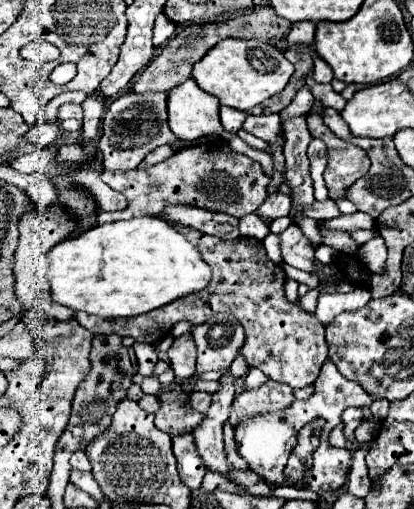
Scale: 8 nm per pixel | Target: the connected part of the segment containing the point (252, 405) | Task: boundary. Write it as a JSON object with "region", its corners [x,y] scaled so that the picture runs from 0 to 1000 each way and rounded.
{"region":[[[647,747],[628,762],[589,766],[585,774],[570,778],[551,829],[560,837],[575,837],[580,829],[594,829],[599,821],[609,821],[618,813],[691,806],[705,790],[710,790],[710,770],[700,758]]]}

